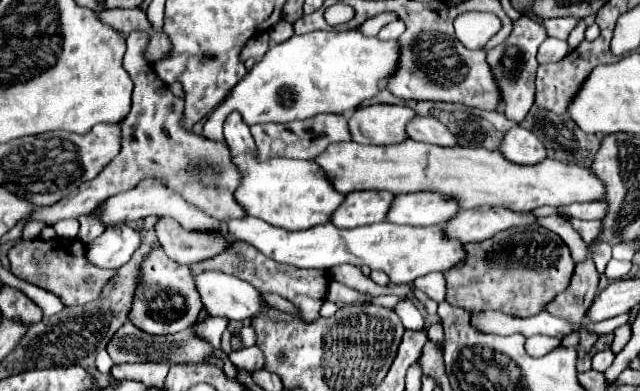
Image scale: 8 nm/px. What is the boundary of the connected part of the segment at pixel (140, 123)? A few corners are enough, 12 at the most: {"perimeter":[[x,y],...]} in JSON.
{"perimeter":[[130,34],[120,154],[28,218],[48,226],[162,176],[212,218],[240,218],[228,146],[180,126],[176,98]]}

